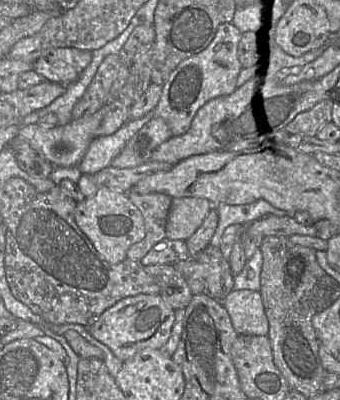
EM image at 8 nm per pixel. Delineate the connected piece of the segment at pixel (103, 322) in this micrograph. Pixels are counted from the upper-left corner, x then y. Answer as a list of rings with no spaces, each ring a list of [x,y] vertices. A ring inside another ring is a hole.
[[[139,294],[121,299],[106,309],[88,330],[123,362],[143,349],[160,349],[165,345],[174,319],[175,310],[165,303],[161,294]]]

